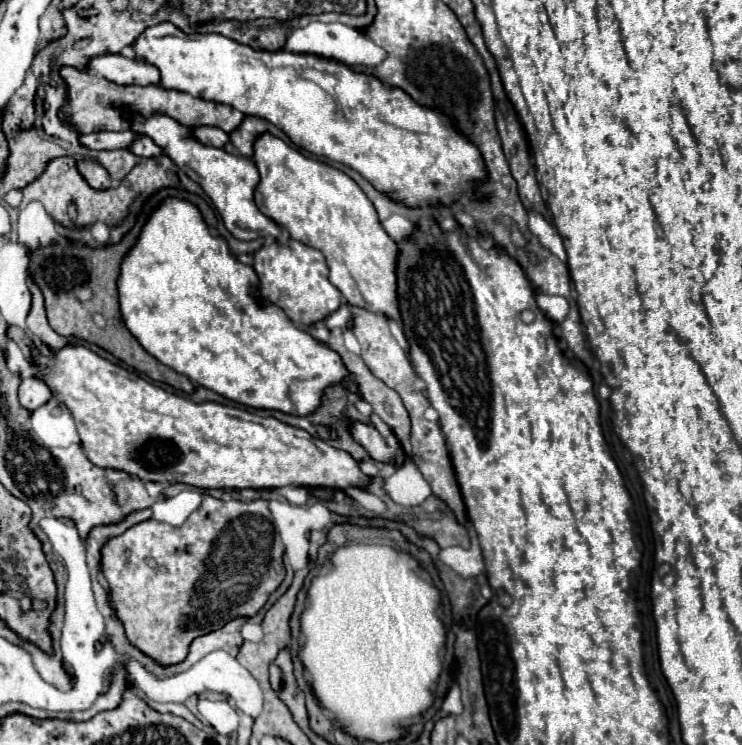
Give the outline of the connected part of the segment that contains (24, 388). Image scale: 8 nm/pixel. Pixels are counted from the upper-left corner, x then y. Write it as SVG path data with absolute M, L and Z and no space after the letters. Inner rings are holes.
M30 376L30 378L22 380L18 396L20 396L22 406L26 406L28 410L36 410L38 406L46 404L52 398L52 390L48 388L48 384L42 378Z

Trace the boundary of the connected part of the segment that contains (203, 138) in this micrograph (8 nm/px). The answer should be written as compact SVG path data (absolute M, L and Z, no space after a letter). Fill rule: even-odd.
M198 126L192 130L192 136L198 142L202 142L206 146L214 146L214 148L224 148L230 142L230 136L216 126Z

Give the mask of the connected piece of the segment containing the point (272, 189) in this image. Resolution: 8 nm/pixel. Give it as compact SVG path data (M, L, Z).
M262 134L256 140L252 160L260 170L260 184L254 194L260 212L278 222L282 228L286 228L290 238L306 246L312 246L324 254L330 268L330 282L342 292L348 304L364 308L374 314L386 314L394 318L398 324L402 324L396 294L396 264L400 250L398 244L380 226L378 214L372 202L360 190L360 186L338 168L302 156L298 150L290 148L286 142L278 140L272 134Z

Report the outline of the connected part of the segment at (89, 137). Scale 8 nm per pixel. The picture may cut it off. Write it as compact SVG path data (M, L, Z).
M122 130L122 132L94 132L94 134L82 134L80 142L92 150L116 150L116 148L128 148L136 138L140 138L134 130Z

